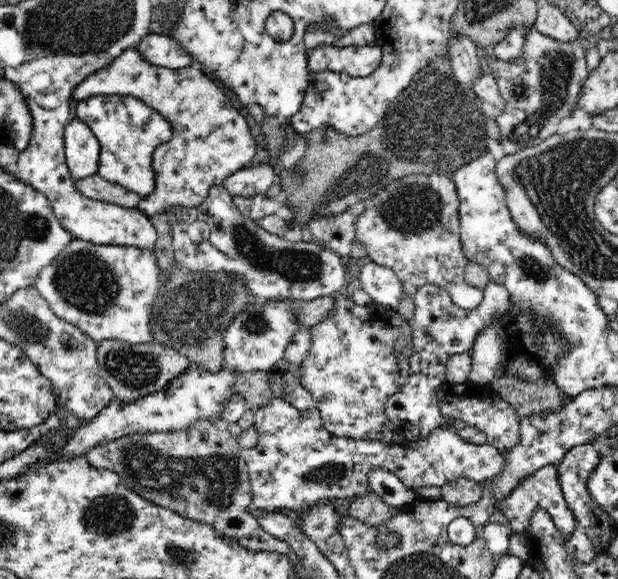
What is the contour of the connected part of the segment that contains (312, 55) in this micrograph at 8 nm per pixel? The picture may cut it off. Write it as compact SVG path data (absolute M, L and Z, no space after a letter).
M377 43L363 47L319 45L307 49L307 68L309 73L329 70L345 72L351 77L367 77L379 67L381 57L383 52Z

